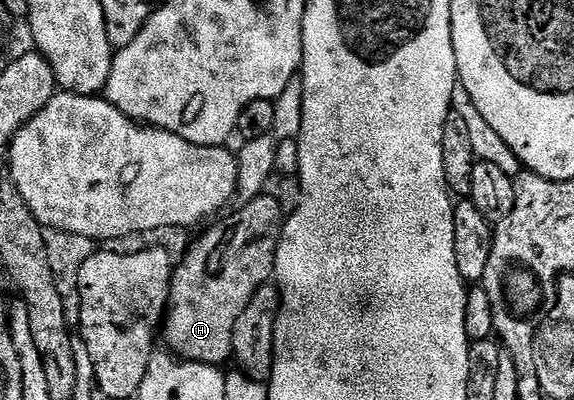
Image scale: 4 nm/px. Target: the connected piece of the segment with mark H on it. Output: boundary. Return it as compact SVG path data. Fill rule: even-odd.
M262 195L242 204L238 213L222 216L208 226L209 230L190 247L185 258L176 262L173 286L169 289L169 308L165 310L163 341L182 361L194 361L204 365L224 366L224 361L234 356L235 327L243 311L257 294L257 289L270 284L274 276L275 255L281 238L283 212L276 196Z

